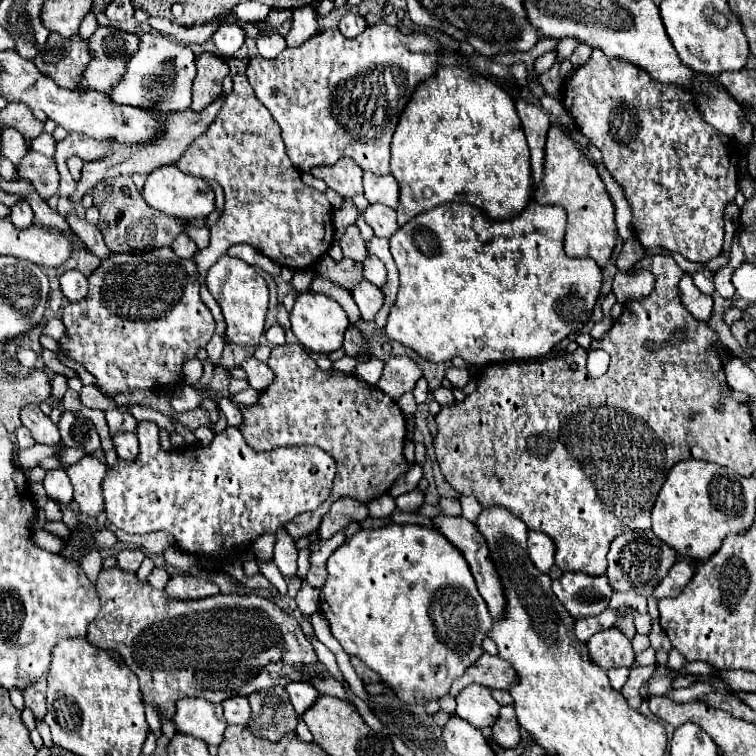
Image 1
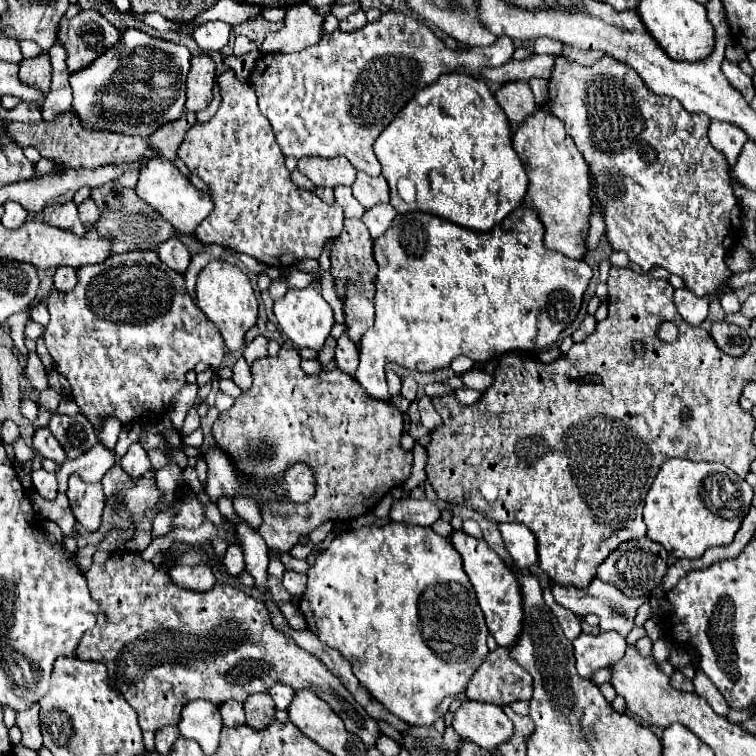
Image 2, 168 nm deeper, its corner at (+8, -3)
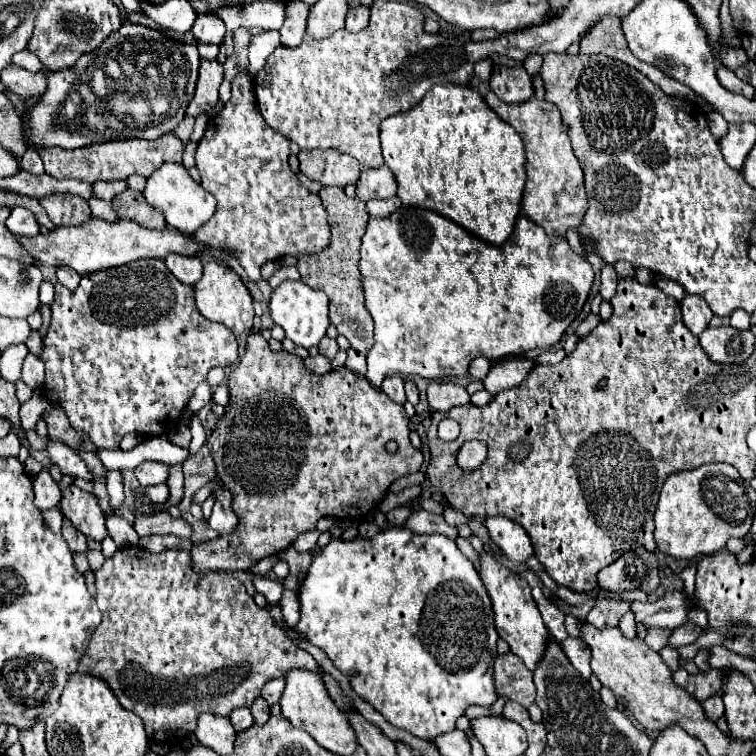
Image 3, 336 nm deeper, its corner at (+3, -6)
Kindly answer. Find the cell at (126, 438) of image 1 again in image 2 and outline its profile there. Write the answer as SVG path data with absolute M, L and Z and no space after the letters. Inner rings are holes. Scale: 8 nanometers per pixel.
M136 442L136 444L132 444L132 446L128 448L128 452L120 458L120 466L122 466L122 470L124 470L128 476L136 478L136 476L142 476L144 472L148 472L150 460L148 460L148 456L146 456L146 450Z

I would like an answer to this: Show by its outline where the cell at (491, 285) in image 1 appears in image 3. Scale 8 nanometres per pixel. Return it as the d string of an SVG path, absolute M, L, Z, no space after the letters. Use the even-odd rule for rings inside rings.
M409 205L399 207L389 217L369 217L367 231L365 231L363 241L361 241L359 271L363 277L365 307L371 313L373 323L375 323L375 345L371 347L371 351L367 355L367 379L369 379L369 383L373 383L373 387L379 387L383 383L383 379L391 373L405 375L405 377L419 375L419 377L427 377L427 379L445 377L445 375L463 377L469 373L469 365L477 357L497 361L497 359L507 359L509 355L519 357L531 349L547 349L547 347L559 343L565 329L581 313L581 307L583 307L583 303L591 291L591 285L593 285L593 269L591 269L589 261L583 255L571 255L569 243L565 239L555 237L555 235L547 235L543 227L539 227L537 223L527 219L525 215L521 215L517 219L515 231L511 233L511 237L501 247L493 247L491 243L481 241L475 235L469 235L469 231L465 231L463 227L453 223L451 219L445 219L443 215L437 215L435 211L429 211L429 209L409 207Z

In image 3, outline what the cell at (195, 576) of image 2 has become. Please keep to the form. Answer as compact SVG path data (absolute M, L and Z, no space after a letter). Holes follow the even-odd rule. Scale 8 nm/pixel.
M261 333L247 337L245 355L229 373L229 403L207 447L217 463L219 479L233 493L233 513L239 517L239 523L229 535L193 545L191 555L195 569L201 573L247 571L263 557L287 549L297 535L313 529L321 517L365 517L379 505L395 479L419 471L423 463L421 451L409 441L409 417L403 405L393 403L381 389L347 367L325 375L311 373L297 355L287 351L273 353ZM389 441L397 443L395 453L385 449Z

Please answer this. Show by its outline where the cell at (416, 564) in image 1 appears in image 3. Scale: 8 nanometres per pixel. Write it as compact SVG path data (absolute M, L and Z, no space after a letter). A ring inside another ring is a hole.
M395 527L395 529L381 531L371 539L361 539L361 537L355 537L353 541L331 539L325 547L315 549L313 553L313 563L299 587L299 603L301 603L301 609L299 609L301 619L295 625L295 631L303 639L307 639L311 645L323 649L343 675L349 675L351 689L363 701L373 705L391 725L401 727L413 733L415 737L435 739L439 735L445 735L455 729L455 721L465 713L469 705L491 707L499 699L495 681L493 681L493 661L497 657L497 639L499 639L495 631L495 621L493 621L495 617L493 605L481 577L473 569L473 563L457 549L455 541L445 535L417 535L405 527Z

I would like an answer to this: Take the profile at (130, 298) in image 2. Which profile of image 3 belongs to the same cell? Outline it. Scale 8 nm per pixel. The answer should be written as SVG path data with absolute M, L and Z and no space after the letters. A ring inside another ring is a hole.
M141 259L141 261L133 261L129 265L121 265L121 267L113 267L109 271L97 271L93 275L83 275L81 283L75 291L69 291L67 287L63 287L61 283L55 283L55 301L51 303L51 325L47 335L43 337L43 351L39 355L39 359L45 363L45 395L51 403L59 405L67 419L69 425L75 431L83 431L89 435L89 439L101 447L101 449L117 449L123 435L127 433L137 433L137 435L163 435L169 429L173 429L177 425L177 421L181 419L181 411L185 409L189 397L193 395L195 387L207 379L209 369L213 367L231 367L237 359L237 341L235 335L221 323L209 321L205 317L199 315L199 311L195 309L193 303L193 289L185 287L181 281L173 279L173 273L165 267L165 263L161 259Z

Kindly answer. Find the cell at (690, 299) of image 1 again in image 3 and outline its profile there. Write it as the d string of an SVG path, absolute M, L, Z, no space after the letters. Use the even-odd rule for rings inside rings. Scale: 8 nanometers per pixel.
M685 295L683 297L681 313L683 313L683 323L687 325L687 329L693 335L701 335L707 329L711 317L713 317L705 299L701 299L697 295Z

